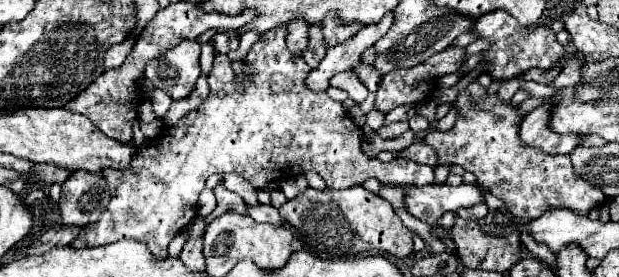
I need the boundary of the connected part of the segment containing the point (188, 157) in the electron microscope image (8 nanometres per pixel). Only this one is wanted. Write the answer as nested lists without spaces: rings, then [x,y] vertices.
[[[286,25],[278,29],[270,29],[262,35],[258,43],[252,45],[246,57],[246,69],[244,79],[236,81],[236,75],[232,71],[232,65],[226,55],[216,55],[212,71],[208,75],[210,95],[208,99],[188,117],[182,117],[176,125],[162,131],[154,141],[150,141],[146,147],[138,149],[132,157],[132,163],[124,171],[106,169],[102,171],[104,179],[110,183],[110,207],[102,213],[98,223],[90,223],[82,227],[80,235],[72,241],[70,247],[82,249],[82,247],[96,247],[96,245],[108,245],[116,243],[120,239],[136,239],[144,241],[150,247],[150,253],[156,259],[166,259],[168,243],[190,225],[190,221],[196,217],[198,209],[198,195],[206,187],[206,179],[214,173],[240,173],[246,181],[254,185],[254,189],[264,189],[266,183],[292,179],[296,175],[304,175],[306,171],[318,173],[330,189],[346,189],[364,183],[370,177],[376,177],[380,183],[388,185],[434,185],[434,169],[422,163],[396,159],[390,163],[382,163],[380,159],[370,159],[360,151],[360,129],[354,123],[348,121],[342,103],[332,101],[328,93],[318,93],[306,87],[306,77],[310,73],[310,67],[304,63],[300,55],[292,55],[286,47]]]

